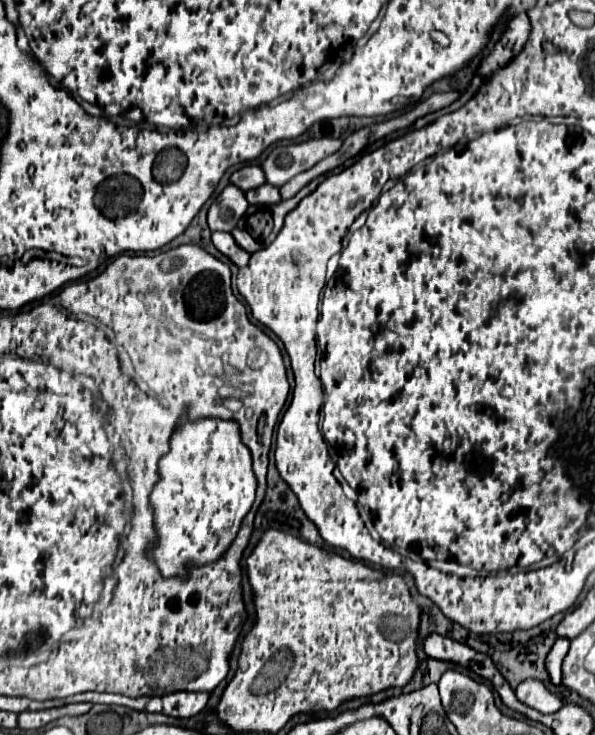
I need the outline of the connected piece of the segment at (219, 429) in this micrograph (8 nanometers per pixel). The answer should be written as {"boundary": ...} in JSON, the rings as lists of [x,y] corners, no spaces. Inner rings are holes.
{"boundary":[[[182,417],[170,439],[170,453],[160,459],[160,481],[150,497],[158,533],[158,545],[150,555],[162,575],[185,577],[186,565],[204,565],[220,559],[250,511],[254,493],[252,457],[246,445],[240,443],[238,423],[222,419],[188,421]]]}

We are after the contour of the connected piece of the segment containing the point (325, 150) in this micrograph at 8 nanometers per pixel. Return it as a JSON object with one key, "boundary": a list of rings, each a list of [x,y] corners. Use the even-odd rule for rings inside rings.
{"boundary":[[[310,139],[292,145],[276,145],[268,157],[260,163],[266,183],[274,187],[282,187],[282,183],[290,181],[294,175],[310,169],[314,163],[332,155],[340,149],[342,139]]]}

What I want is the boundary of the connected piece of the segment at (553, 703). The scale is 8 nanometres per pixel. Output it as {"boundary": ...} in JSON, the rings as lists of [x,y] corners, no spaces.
{"boundary":[[[528,679],[524,683],[518,685],[516,689],[516,697],[520,703],[526,703],[528,707],[544,713],[544,715],[550,715],[550,713],[556,713],[564,703],[552,695],[540,681],[536,679]]]}

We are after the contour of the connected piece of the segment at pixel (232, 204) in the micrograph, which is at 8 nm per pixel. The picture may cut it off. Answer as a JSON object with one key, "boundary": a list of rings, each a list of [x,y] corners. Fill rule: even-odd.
{"boundary":[[[228,185],[210,205],[208,209],[208,227],[210,231],[232,231],[238,223],[238,219],[246,213],[248,203],[244,193],[234,187]]]}

